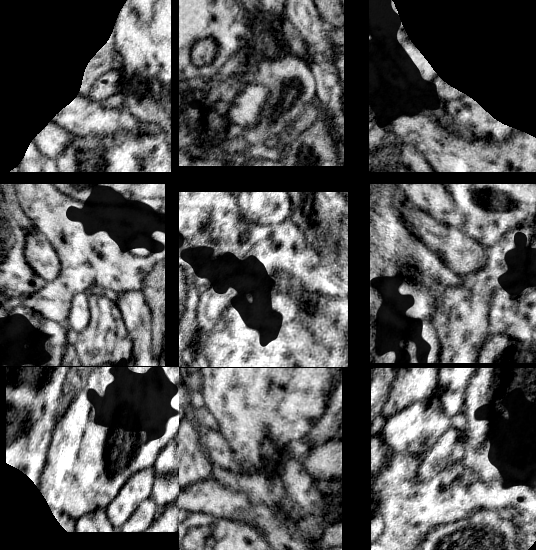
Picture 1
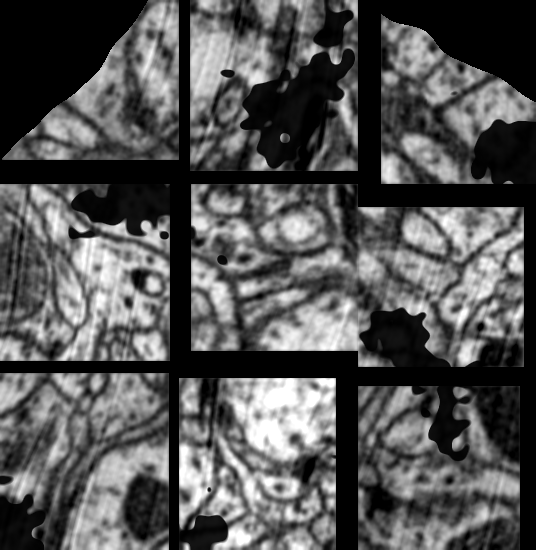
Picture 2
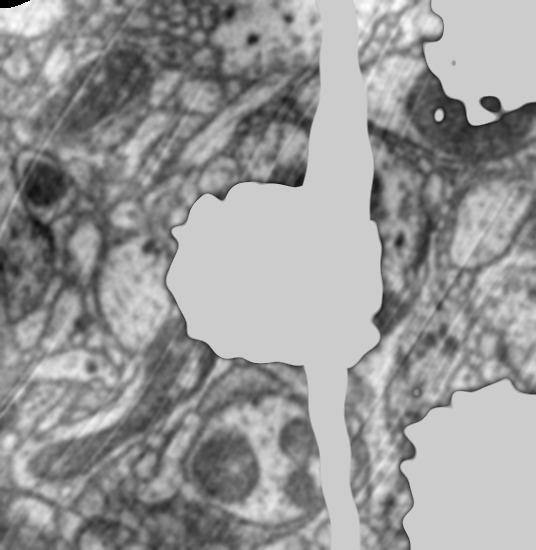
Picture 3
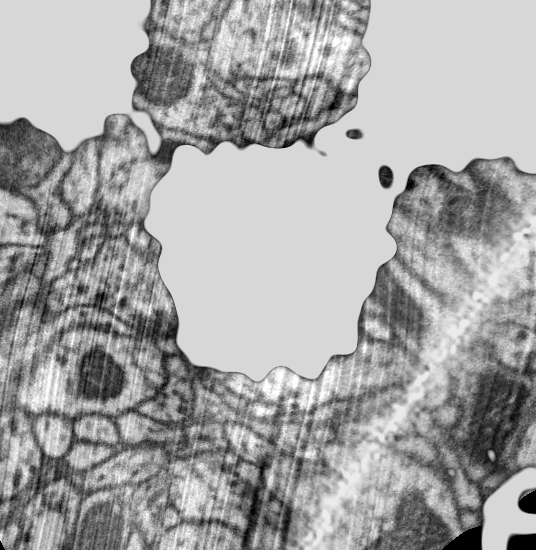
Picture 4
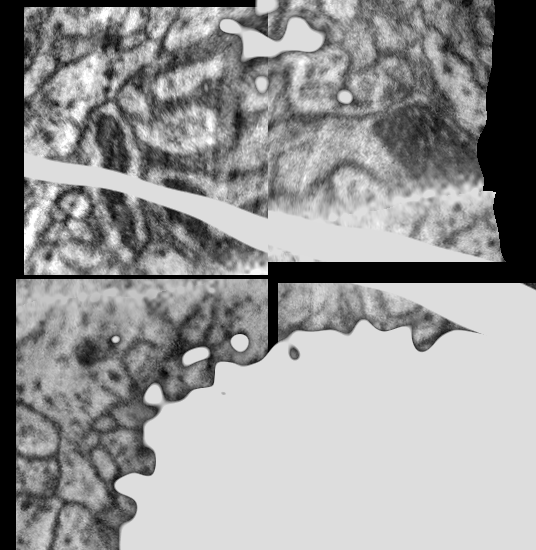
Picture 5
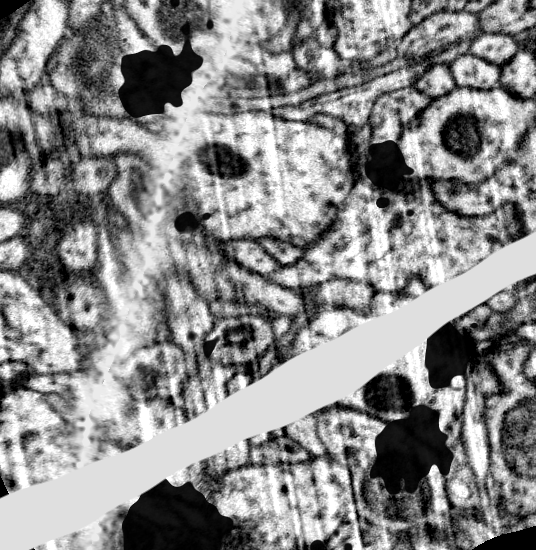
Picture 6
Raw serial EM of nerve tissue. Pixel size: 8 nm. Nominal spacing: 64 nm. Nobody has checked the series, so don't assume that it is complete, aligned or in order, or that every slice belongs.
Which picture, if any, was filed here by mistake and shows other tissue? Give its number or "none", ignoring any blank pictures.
3

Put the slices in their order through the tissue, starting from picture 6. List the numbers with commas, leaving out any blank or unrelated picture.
6, 4, 5, 2, 1

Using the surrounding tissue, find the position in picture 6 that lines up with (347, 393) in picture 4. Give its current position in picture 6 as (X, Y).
(217, 115)

